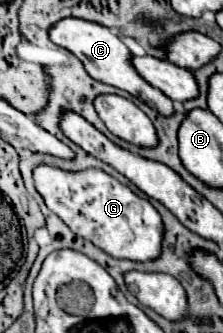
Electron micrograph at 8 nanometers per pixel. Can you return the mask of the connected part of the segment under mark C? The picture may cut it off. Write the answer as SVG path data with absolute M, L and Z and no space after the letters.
M67 17L67 19L59 19L55 25L51 25L49 29L49 39L71 51L85 67L85 71L95 79L95 81L101 81L101 83L107 83L107 85L113 85L117 89L123 89L127 93L131 93L133 97L141 99L143 103L147 103L149 107L157 109L161 115L171 115L173 113L173 101L169 97L165 97L159 89L151 87L143 77L139 77L139 73L135 73L133 65L131 65L131 53L127 49L127 45L121 41L119 33L105 27L105 25L99 25L99 23L93 23L93 21L85 21L85 19L77 19L77 17Z

